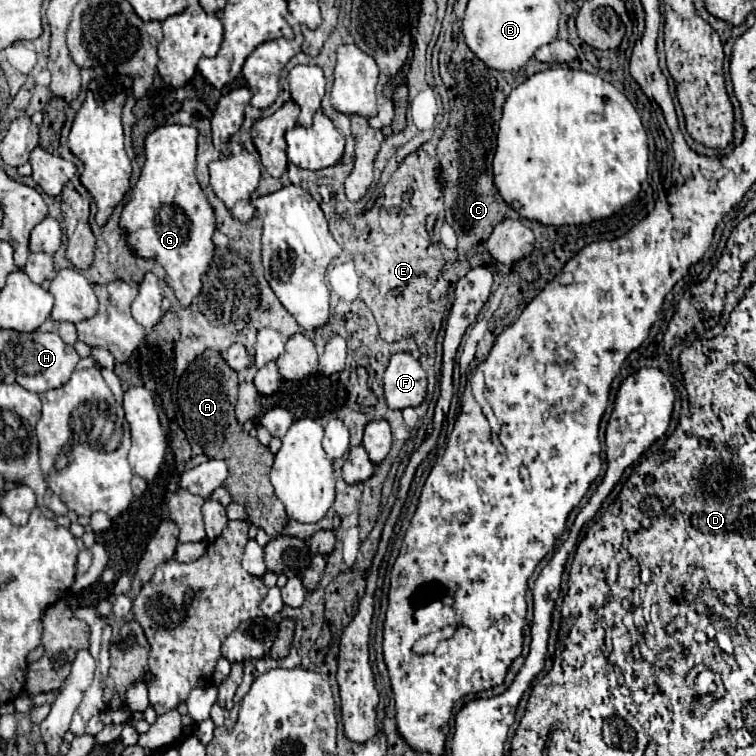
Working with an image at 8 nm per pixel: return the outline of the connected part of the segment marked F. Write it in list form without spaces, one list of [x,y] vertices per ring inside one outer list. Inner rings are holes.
[[[396,353],[384,371],[388,409],[418,407],[426,395],[426,371],[410,353]]]

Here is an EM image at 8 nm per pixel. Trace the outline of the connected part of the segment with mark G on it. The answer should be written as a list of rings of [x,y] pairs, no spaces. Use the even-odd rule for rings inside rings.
[[[164,125],[146,137],[146,163],[120,219],[128,231],[130,249],[140,257],[154,257],[164,267],[168,283],[184,307],[202,289],[202,275],[214,255],[212,233],[216,229],[214,211],[194,175],[196,137],[198,131],[192,125]]]

